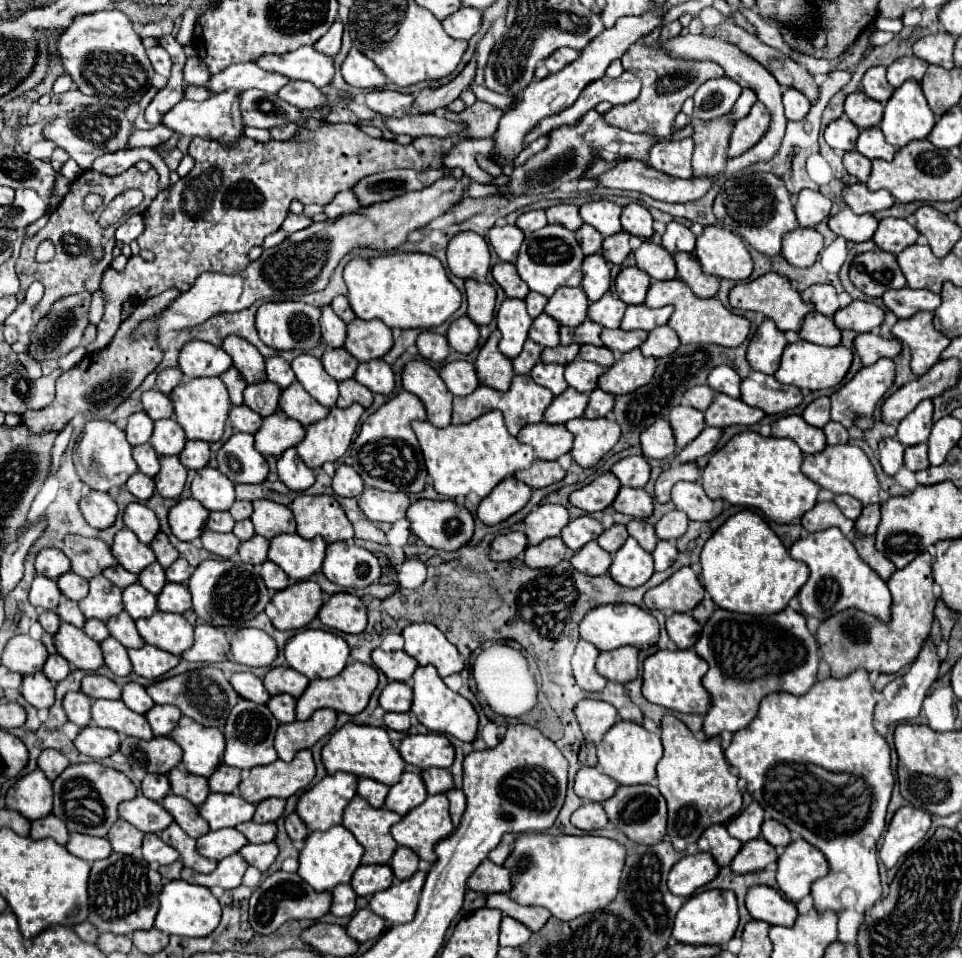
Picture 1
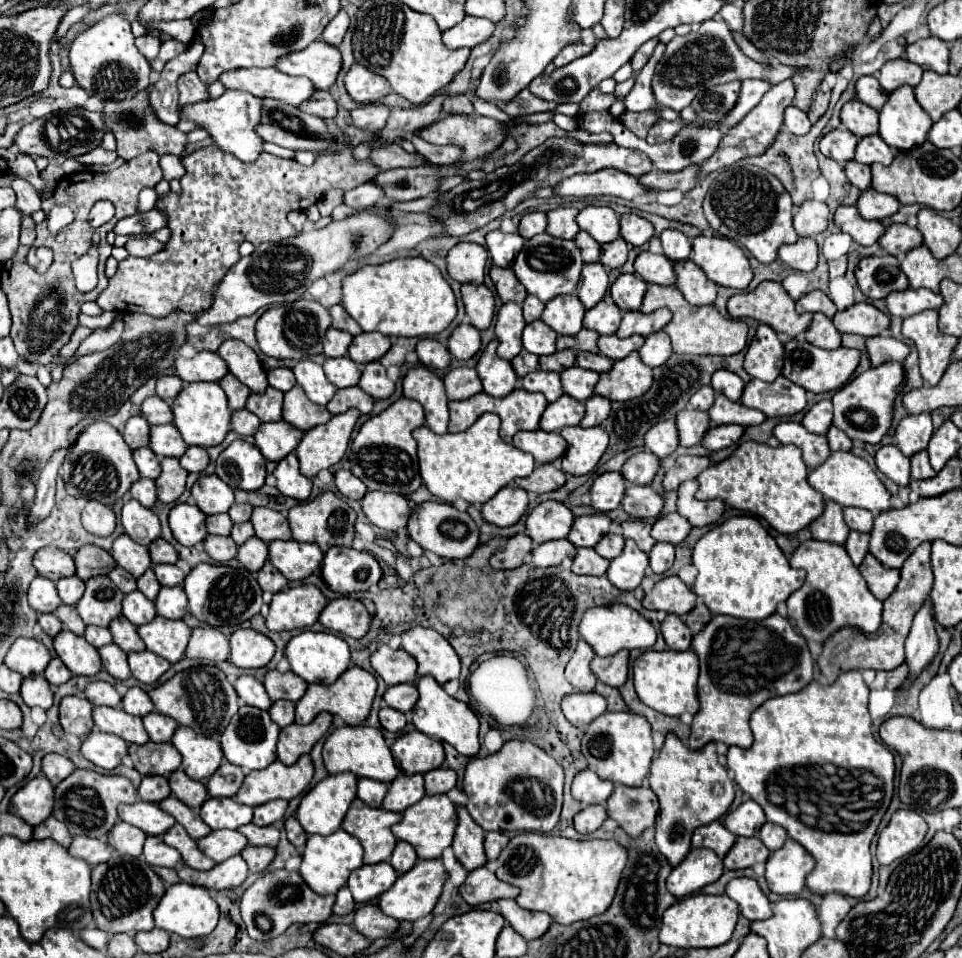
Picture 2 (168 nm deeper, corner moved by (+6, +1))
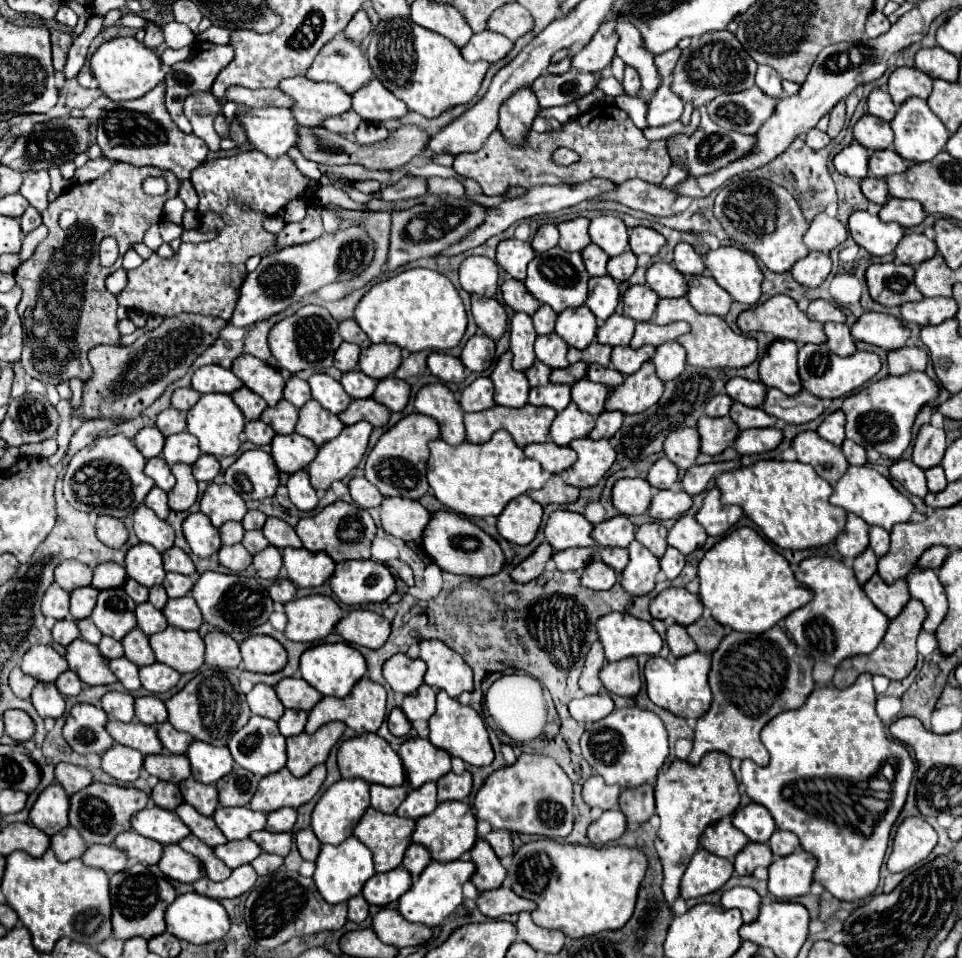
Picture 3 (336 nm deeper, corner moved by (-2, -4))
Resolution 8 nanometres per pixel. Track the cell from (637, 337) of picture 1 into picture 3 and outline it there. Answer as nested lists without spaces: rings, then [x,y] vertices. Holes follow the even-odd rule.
[[[615,346],[611,352],[611,366],[619,370],[623,376],[627,376],[637,372],[643,362],[653,358],[653,354],[655,354],[653,346],[641,346],[639,350],[633,350],[631,346]]]

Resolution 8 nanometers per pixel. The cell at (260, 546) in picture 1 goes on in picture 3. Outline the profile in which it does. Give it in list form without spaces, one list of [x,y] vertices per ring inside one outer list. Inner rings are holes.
[[[267,546],[265,550],[253,556],[253,568],[261,578],[277,578],[281,566],[283,566],[281,550],[275,546]]]

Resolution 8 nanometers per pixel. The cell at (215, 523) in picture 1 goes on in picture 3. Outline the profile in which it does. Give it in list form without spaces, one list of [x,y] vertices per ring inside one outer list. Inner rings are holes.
[[[227,522],[219,528],[219,532],[221,532],[223,544],[237,544],[237,542],[243,540],[243,534],[245,534],[241,522]]]

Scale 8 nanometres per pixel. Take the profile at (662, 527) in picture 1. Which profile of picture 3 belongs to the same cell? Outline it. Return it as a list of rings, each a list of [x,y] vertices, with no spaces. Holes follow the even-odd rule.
[[[681,516],[673,528],[667,534],[667,544],[677,548],[681,554],[691,554],[693,550],[697,550],[699,546],[703,546],[707,540],[705,530],[697,524],[697,520],[693,516]]]

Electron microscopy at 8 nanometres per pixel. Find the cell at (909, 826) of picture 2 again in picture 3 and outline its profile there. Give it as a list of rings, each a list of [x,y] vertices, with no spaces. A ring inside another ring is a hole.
[[[905,818],[893,838],[893,850],[887,860],[889,872],[903,872],[915,866],[929,856],[935,844],[937,832],[925,822],[925,818]]]

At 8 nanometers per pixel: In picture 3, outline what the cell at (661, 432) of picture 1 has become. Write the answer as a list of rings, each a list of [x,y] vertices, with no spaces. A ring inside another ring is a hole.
[[[679,428],[671,432],[663,442],[663,454],[681,470],[693,466],[699,454],[699,434],[695,428]]]

